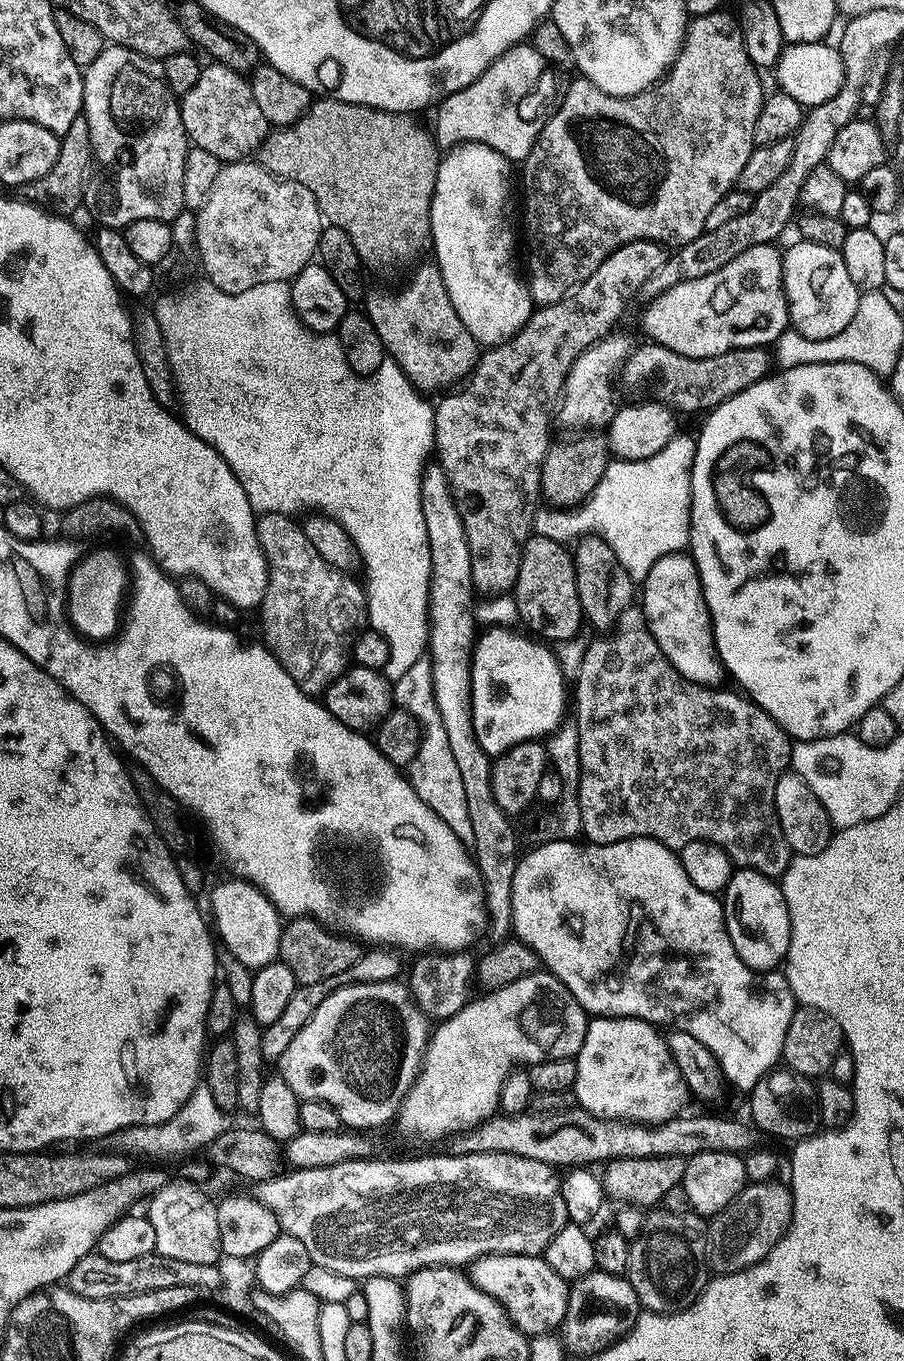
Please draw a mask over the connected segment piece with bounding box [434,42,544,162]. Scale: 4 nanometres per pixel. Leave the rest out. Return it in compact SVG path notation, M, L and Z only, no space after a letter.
M531 43L515 44L503 52L486 71L478 74L470 86L440 101L435 109L434 135L437 145L454 146L459 142L485 144L498 150L510 162L523 162L540 132L536 124L524 124L524 120L516 116L516 104L520 104L520 96L532 88L532 80L536 80L536 72L540 72L543 60L542 54L538 54Z

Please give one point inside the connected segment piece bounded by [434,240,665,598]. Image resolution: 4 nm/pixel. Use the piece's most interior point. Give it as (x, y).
(491, 438)

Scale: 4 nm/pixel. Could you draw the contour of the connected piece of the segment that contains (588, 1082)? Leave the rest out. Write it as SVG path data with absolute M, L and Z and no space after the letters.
M631 1014L600 1016L589 1019L586 1038L576 1062L576 1103L590 1114L607 1120L625 1120L629 1124L664 1124L685 1111L690 1091L670 1050L667 1039L660 1036L661 1029Z

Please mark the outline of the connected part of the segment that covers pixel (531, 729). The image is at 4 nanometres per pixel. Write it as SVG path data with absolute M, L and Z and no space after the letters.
M488 630L481 635L474 649L472 660L472 717L480 745L489 757L504 755L509 748L525 740L539 741L540 736L552 731L560 722L564 706L566 677L560 669L557 655L545 643L531 635L511 636L508 630Z

